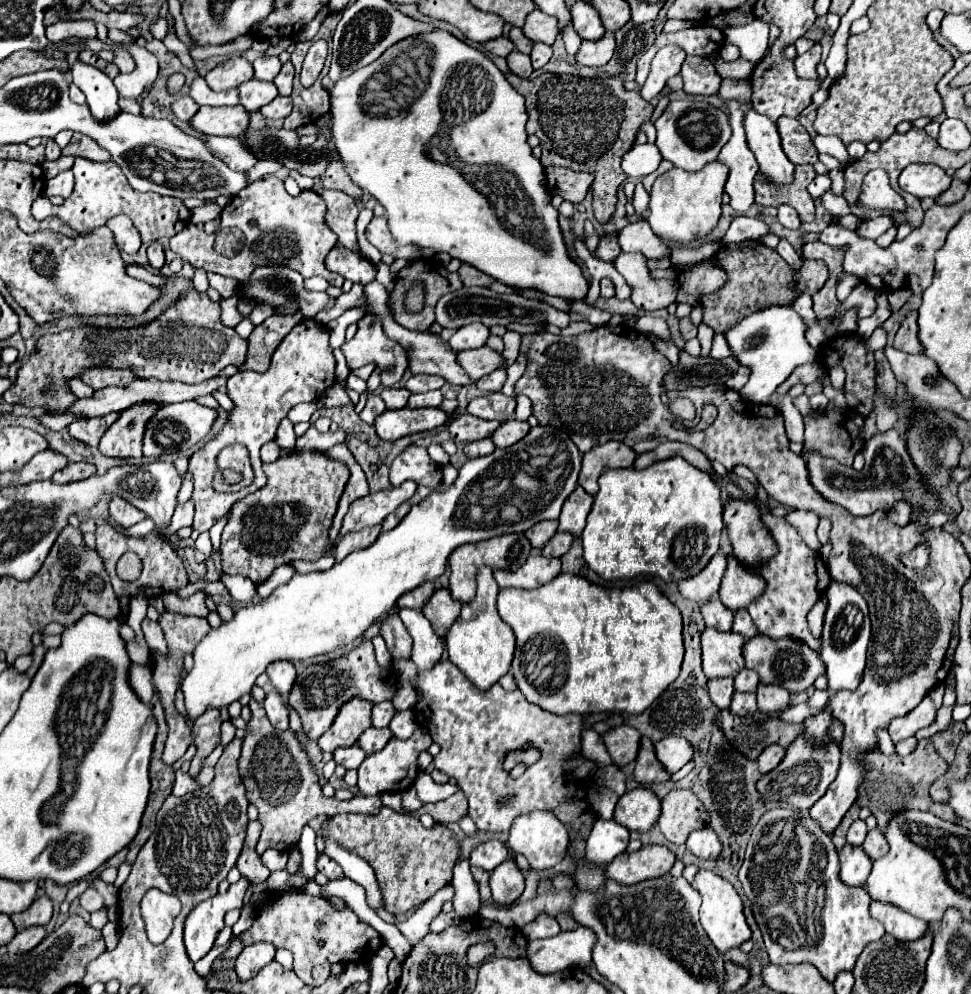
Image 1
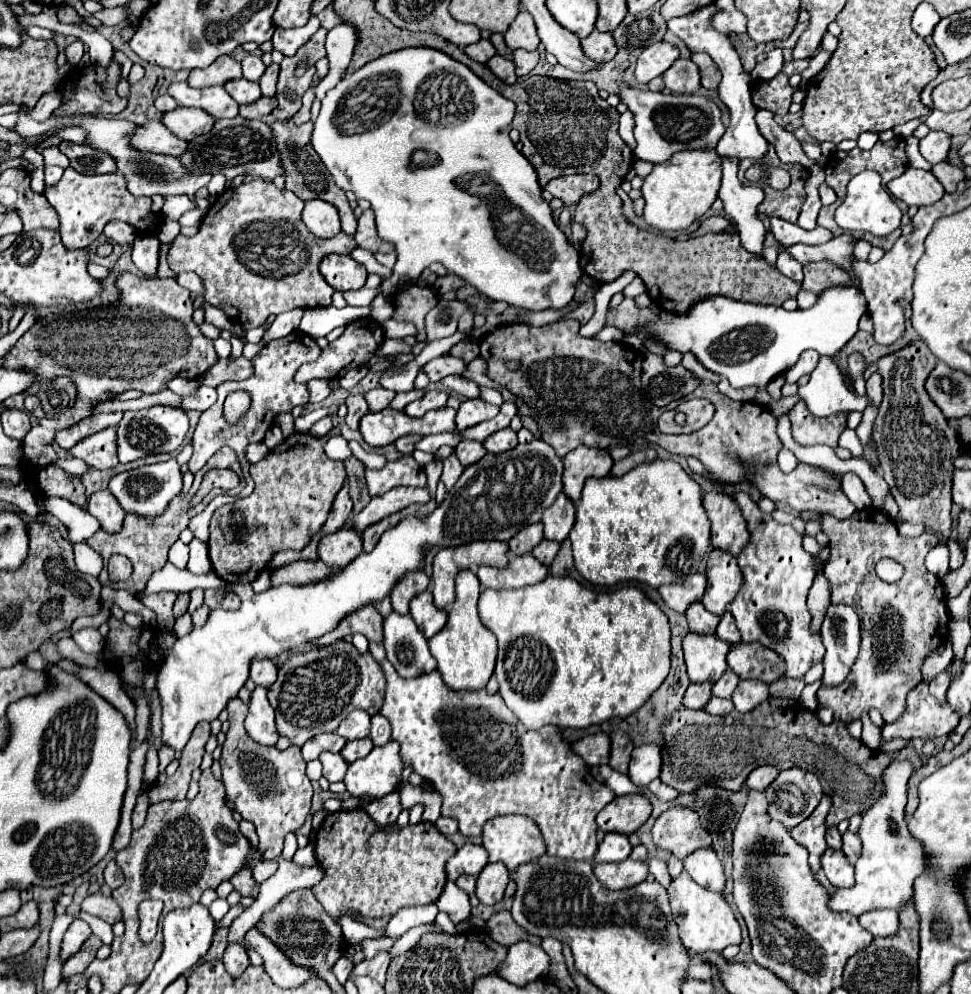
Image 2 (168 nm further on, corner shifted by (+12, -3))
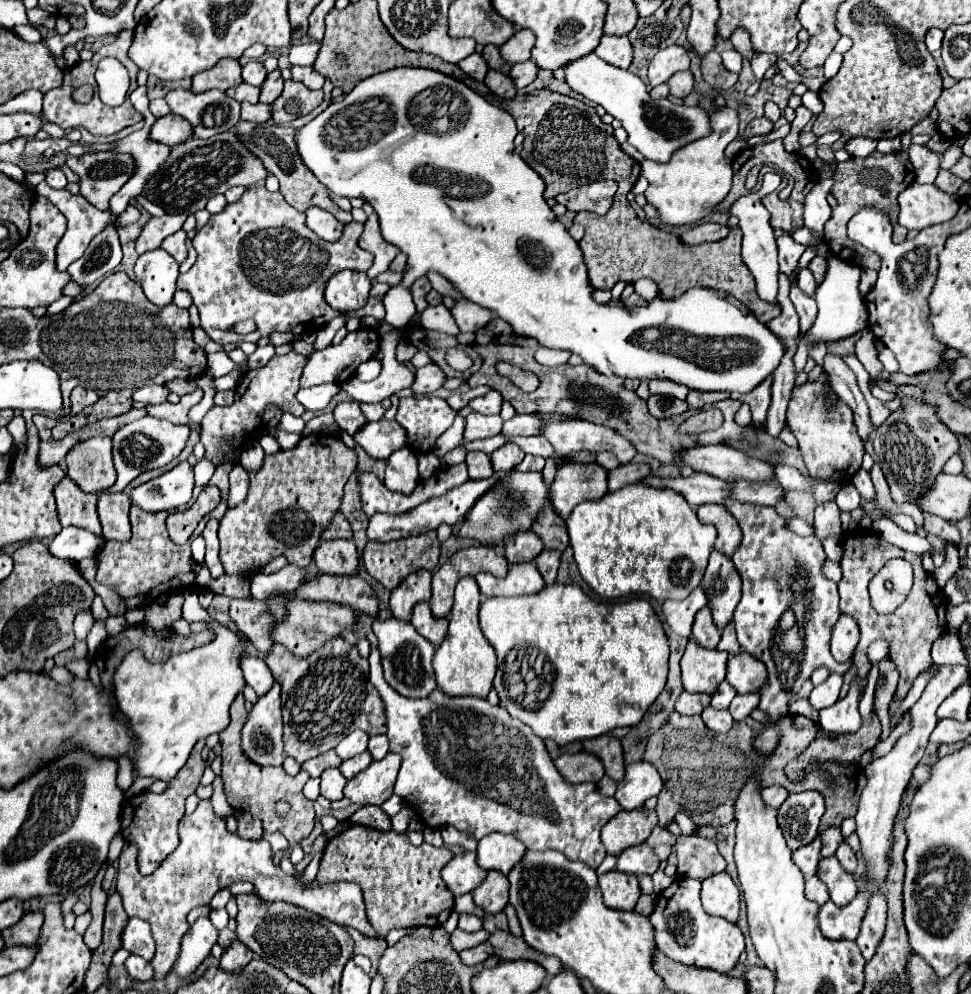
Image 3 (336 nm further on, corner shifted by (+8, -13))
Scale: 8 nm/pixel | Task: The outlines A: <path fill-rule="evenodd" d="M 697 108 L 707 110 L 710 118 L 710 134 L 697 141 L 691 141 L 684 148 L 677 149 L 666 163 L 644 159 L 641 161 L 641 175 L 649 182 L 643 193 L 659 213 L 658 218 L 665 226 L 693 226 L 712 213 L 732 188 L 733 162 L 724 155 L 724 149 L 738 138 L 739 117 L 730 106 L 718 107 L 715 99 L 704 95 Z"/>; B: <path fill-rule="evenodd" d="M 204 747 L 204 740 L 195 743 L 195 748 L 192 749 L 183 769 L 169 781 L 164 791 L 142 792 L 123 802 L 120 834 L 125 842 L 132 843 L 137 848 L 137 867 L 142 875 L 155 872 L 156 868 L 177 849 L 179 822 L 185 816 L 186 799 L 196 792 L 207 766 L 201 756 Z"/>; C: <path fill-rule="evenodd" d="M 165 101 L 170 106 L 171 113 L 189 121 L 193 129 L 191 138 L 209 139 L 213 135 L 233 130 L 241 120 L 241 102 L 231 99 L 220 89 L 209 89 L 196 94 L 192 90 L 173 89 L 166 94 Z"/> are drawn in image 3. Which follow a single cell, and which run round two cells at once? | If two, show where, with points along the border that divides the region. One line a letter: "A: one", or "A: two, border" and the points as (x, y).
A: one
B: one
C: one

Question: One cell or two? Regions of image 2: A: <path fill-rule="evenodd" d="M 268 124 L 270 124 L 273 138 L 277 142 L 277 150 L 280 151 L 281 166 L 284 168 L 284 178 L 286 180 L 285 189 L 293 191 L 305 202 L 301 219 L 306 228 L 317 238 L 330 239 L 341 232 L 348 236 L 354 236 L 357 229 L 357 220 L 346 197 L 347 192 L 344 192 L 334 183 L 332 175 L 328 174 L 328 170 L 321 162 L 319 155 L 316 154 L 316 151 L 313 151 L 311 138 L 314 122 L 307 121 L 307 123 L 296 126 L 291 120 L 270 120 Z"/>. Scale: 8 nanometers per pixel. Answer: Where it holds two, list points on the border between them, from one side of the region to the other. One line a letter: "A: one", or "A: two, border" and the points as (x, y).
A: two, border (305, 202), (309, 199), (321, 199), (329, 202), (337, 210), (341, 231)

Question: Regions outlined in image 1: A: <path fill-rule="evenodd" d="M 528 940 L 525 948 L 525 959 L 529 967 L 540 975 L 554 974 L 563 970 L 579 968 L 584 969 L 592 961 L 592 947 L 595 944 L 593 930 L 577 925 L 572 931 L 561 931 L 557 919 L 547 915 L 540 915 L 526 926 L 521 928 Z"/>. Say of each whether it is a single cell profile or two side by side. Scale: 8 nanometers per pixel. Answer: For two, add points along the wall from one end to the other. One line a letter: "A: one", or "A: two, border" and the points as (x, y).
A: two, border (561, 931), (551, 937), (531, 938), (528, 941)

